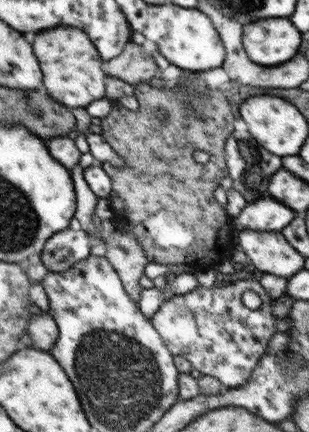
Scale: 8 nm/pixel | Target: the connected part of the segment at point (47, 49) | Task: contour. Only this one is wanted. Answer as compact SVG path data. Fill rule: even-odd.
M73 26L45 28L37 32L33 52L43 70L43 84L57 102L68 108L87 108L93 100L106 96L106 75L101 70L101 56L81 29Z

